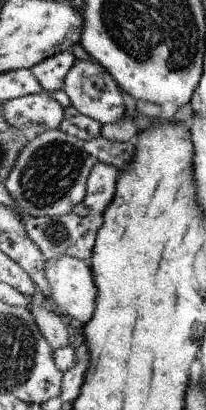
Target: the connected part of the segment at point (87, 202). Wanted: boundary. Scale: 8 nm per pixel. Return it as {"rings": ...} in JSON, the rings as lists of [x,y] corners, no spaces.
{"rings":[[[98,162],[92,169],[91,177],[88,178],[88,192],[84,198],[84,206],[88,206],[92,213],[102,214],[114,200],[118,176],[119,171],[114,168],[114,164]]]}

